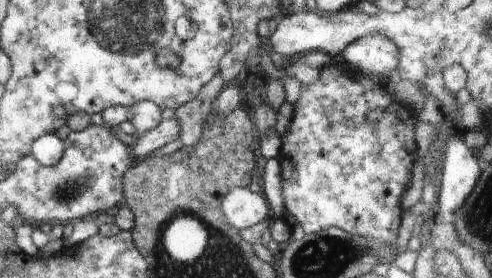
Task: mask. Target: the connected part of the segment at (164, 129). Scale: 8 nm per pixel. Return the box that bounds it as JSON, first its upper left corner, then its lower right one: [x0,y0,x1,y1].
[130,119,180,161]

